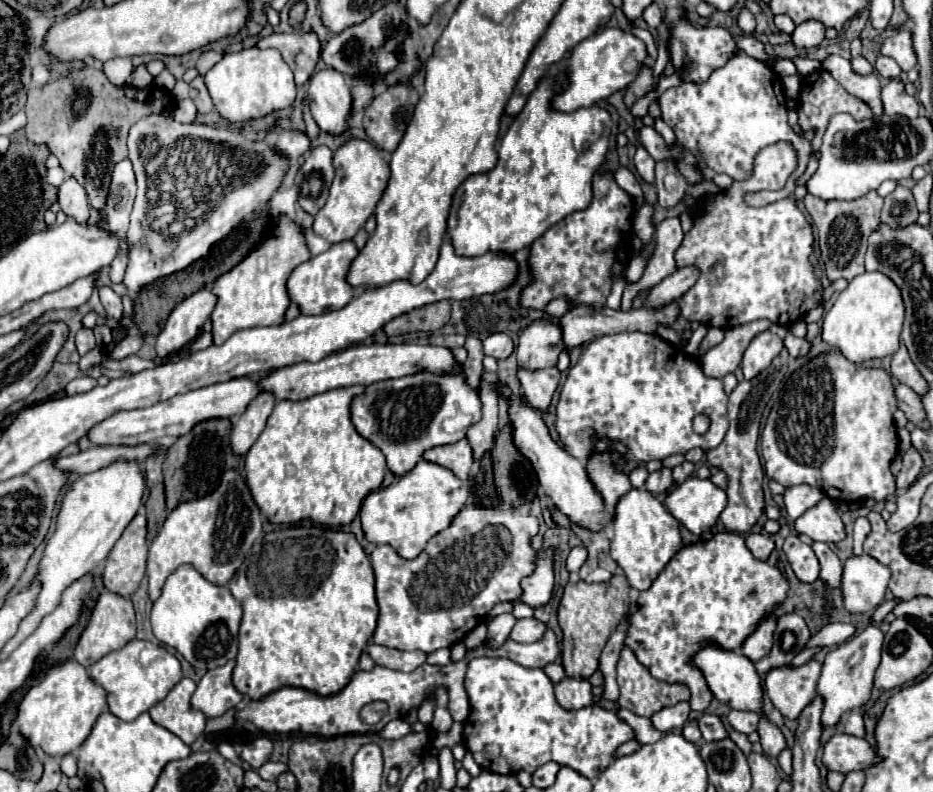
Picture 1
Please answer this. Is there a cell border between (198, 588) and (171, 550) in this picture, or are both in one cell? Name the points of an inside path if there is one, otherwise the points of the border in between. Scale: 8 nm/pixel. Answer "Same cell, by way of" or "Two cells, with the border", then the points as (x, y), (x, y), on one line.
Two cells, with the border (164, 587), (166, 578), (169, 578), (170, 574), (175, 573), (181, 565), (186, 564), (192, 565), (207, 581), (213, 582), (213, 585), (226, 586)

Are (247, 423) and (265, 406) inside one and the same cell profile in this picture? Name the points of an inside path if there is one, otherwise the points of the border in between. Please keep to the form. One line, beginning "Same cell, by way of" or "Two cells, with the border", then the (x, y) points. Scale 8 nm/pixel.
Same cell, by way of (255, 411)

